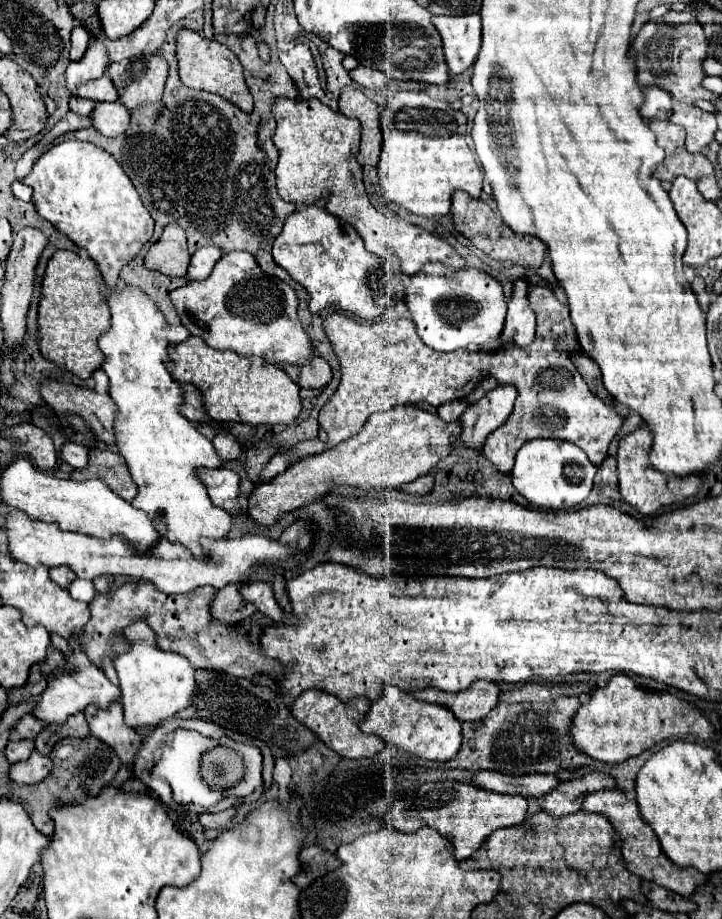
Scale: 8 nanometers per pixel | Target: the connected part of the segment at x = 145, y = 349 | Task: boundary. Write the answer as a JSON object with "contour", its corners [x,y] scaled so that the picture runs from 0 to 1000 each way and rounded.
{"contour":[[[172,312],[161,317],[147,314],[147,323],[155,338],[155,356],[150,362],[144,362],[136,369],[136,375],[147,386],[141,402],[152,412],[152,432],[163,443],[161,462],[158,462],[161,486],[166,495],[175,497],[180,517],[191,528],[191,539],[186,541],[183,550],[199,556],[211,565],[213,576],[219,576],[224,584],[230,584],[233,589],[247,589],[255,595],[260,595],[269,606],[285,608],[280,602],[277,584],[291,584],[291,587],[313,584],[319,578],[319,560],[307,558],[307,554],[294,550],[285,530],[271,519],[271,510],[305,508],[307,499],[299,495],[296,484],[263,458],[258,458],[258,454],[247,449],[247,441],[252,439],[252,425],[249,419],[238,415],[238,408],[227,399],[233,371],[227,367],[230,349],[219,338],[219,334],[194,314],[186,312]]]}

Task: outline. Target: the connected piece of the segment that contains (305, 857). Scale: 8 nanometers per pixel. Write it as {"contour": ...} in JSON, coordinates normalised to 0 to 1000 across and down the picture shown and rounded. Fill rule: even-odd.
{"contour":[[[432,919],[432,922],[421,922],[416,928],[416,937],[418,937],[418,950],[413,950],[404,959],[413,965],[427,965],[432,959],[438,959],[440,954],[463,948],[471,937],[463,928]]]}

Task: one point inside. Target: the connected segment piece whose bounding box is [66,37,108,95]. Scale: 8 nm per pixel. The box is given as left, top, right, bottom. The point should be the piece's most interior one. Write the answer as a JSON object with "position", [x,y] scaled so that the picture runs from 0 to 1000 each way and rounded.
{"position":[129,70]}

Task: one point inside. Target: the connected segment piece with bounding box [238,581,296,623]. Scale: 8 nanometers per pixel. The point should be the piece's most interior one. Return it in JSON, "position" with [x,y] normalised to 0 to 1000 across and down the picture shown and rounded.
{"position":[357,645]}

